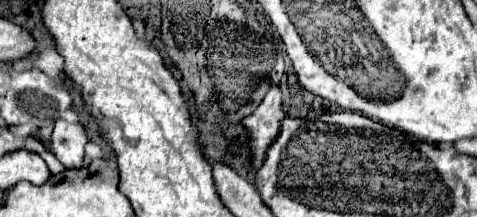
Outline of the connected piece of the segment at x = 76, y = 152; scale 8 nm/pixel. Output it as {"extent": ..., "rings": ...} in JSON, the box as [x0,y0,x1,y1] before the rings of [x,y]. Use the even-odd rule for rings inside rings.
{"extent":[50,119,88,169],"rings":[[[62,119],[54,123],[50,149],[66,169],[82,167],[86,143],[88,143],[88,137],[80,123],[66,123]]]}

